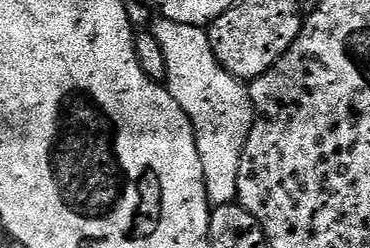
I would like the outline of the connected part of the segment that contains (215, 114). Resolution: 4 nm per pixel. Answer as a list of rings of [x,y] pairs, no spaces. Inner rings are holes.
[[[161,19],[155,22],[152,32],[168,63],[164,84],[172,99],[180,103],[184,115],[188,115],[194,128],[200,163],[204,166],[206,197],[211,206],[233,205],[238,199],[236,182],[240,179],[240,155],[244,155],[244,147],[255,119],[249,88],[237,77],[224,71],[224,67],[220,67],[216,55],[212,55],[210,34],[203,26]]]

